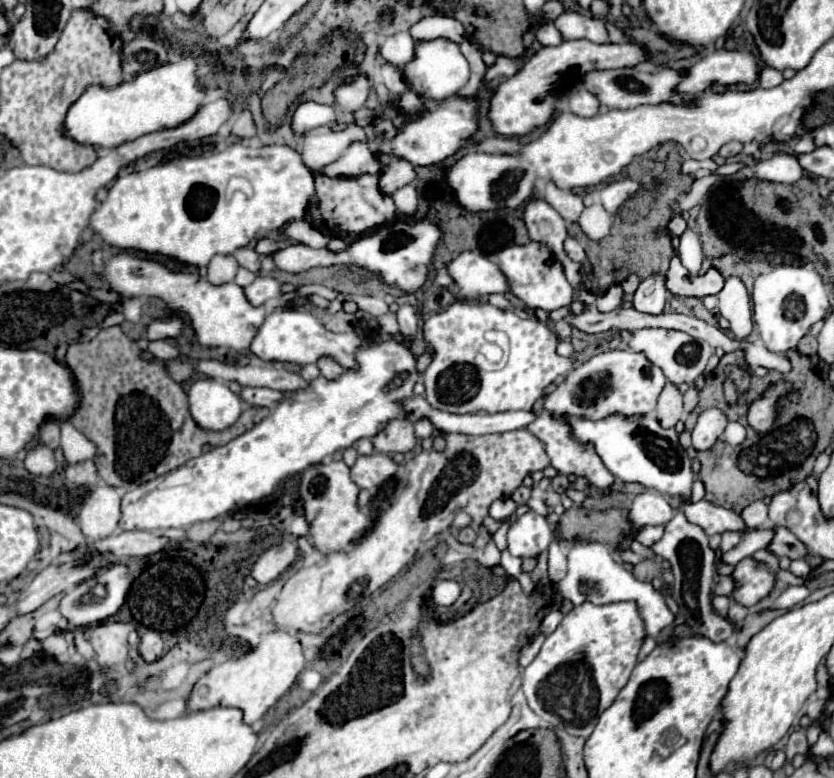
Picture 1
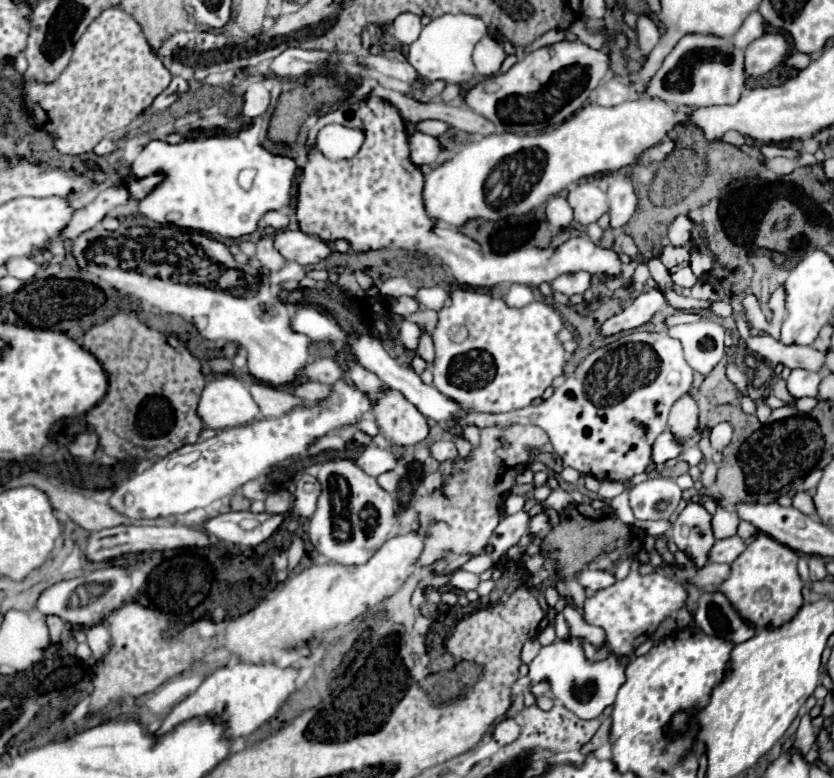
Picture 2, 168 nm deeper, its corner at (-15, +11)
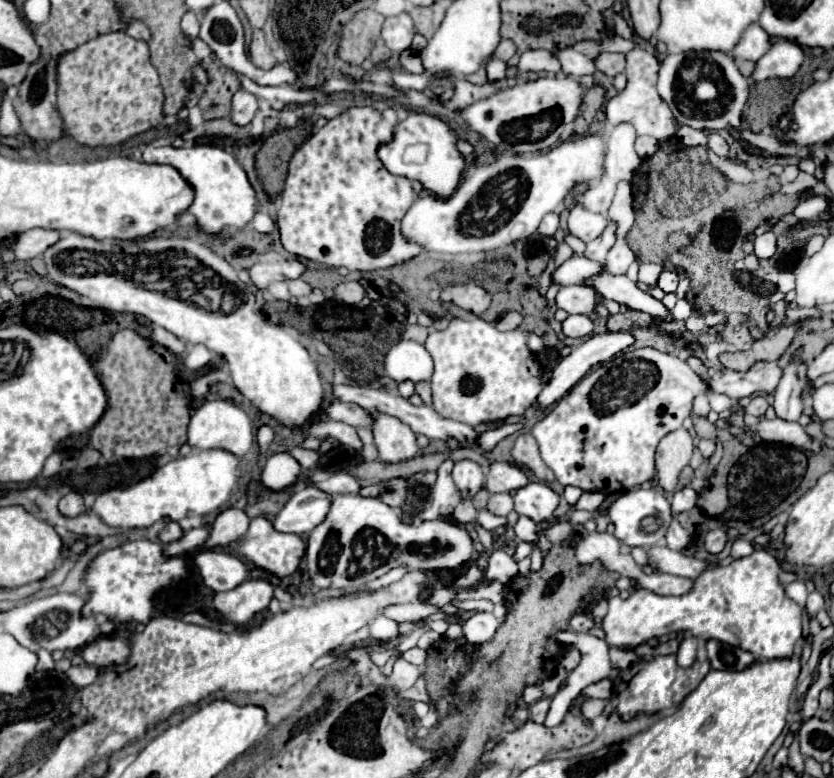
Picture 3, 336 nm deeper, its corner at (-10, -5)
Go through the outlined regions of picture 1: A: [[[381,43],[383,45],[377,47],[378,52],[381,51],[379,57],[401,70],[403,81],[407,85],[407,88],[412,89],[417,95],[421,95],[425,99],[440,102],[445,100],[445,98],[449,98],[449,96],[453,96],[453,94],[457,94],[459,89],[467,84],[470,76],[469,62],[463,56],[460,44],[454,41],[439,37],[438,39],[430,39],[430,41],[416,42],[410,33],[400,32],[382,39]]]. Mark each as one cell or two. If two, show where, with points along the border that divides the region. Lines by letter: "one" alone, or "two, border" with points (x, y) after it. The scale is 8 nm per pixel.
A: two, border (416, 42), (413, 47), (412, 58), (401, 70)

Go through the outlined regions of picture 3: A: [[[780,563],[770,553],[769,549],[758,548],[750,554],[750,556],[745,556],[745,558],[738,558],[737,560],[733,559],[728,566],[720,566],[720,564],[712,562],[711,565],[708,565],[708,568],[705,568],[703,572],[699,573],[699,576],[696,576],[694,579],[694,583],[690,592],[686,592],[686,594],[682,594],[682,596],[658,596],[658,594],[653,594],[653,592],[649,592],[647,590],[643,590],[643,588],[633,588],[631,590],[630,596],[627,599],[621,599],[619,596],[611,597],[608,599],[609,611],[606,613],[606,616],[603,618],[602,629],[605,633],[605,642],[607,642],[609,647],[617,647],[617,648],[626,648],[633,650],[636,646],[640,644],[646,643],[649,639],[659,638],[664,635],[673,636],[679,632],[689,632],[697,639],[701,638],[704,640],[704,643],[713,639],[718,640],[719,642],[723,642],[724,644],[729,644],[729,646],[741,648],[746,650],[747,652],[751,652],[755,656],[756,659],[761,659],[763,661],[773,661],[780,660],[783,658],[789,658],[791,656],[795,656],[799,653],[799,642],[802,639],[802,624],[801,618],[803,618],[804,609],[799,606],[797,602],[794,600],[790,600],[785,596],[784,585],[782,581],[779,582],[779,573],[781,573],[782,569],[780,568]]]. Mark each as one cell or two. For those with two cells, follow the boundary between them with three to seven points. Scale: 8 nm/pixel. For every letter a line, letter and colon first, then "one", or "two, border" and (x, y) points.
A: one

